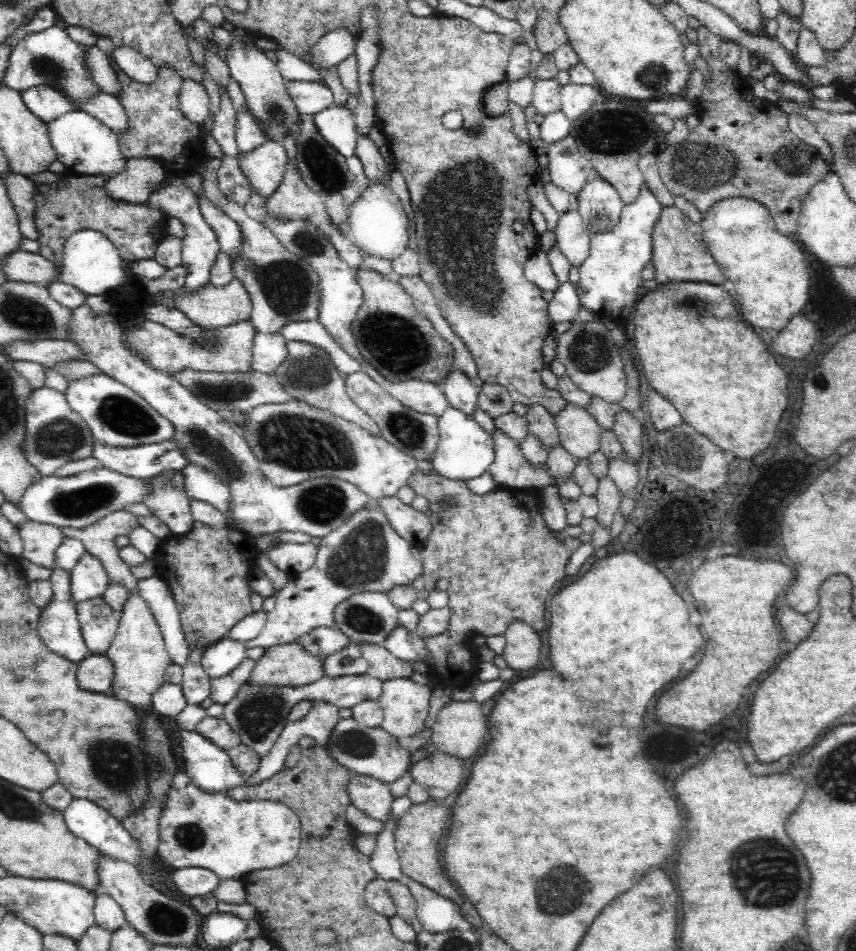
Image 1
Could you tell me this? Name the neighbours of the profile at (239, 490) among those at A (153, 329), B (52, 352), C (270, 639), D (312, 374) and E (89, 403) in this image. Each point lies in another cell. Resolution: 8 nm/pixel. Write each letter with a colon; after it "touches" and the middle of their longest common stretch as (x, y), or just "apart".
A: touches (154, 368)
B: touches (79, 347)
C: touches (345, 520)
D: touches (199, 398)
E: touches (145, 401)

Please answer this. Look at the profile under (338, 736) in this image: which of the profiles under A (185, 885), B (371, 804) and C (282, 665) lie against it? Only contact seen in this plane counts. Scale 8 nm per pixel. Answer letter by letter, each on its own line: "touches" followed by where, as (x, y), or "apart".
A: apart
B: touches (370, 775)
C: apart

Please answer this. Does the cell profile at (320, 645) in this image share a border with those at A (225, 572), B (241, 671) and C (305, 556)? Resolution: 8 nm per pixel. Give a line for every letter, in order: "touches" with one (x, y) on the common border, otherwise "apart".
A: apart
B: apart
C: apart

